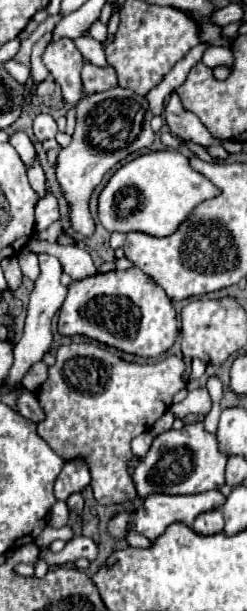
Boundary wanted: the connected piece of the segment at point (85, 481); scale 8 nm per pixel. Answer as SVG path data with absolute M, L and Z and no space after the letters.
M70 460L64 464L60 476L56 478L54 494L58 500L66 500L70 494L82 492L90 484L90 470L84 460Z

